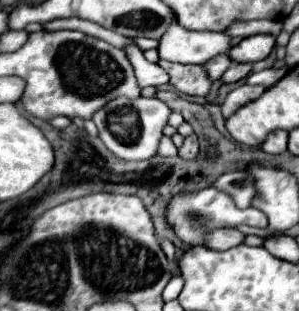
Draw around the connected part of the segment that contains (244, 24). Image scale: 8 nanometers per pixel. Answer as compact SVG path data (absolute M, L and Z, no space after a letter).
M233 21L225 29L225 35L231 37L251 37L257 33L279 35L279 31L281 31L281 21Z

